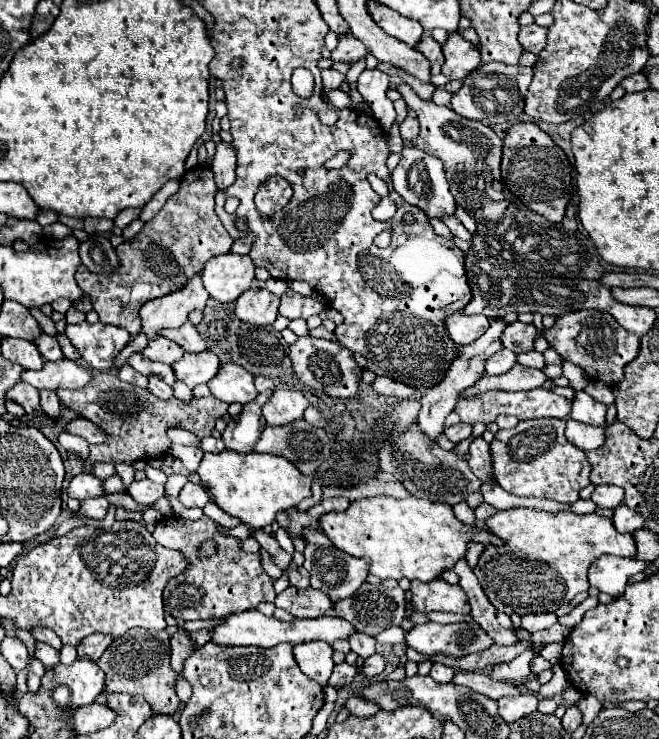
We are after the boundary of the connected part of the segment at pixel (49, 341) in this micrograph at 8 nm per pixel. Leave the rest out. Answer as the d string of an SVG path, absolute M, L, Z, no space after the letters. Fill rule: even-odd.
M42 333L40 339L36 339L36 345L38 345L38 351L42 353L42 357L46 361L58 361L58 359L64 357L64 353L62 353L56 337L50 337L50 335Z

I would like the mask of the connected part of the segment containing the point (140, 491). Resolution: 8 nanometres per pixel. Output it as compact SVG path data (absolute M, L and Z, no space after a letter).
M142 479L142 481L134 481L130 487L128 487L128 493L142 505L150 505L154 503L156 499L164 497L164 485L158 485L158 483L152 483L148 479Z

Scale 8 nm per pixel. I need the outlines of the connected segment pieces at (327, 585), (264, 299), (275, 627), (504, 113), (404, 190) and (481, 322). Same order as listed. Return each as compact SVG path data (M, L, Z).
M306 545L304 549L304 569L310 573L310 583L314 589L322 589L334 603L340 601L340 599L346 599L350 597L352 593L358 591L358 587L366 581L366 575L368 575L368 567L370 567L370 561L366 559L356 559L352 555L346 555L342 553L340 549L336 549L334 545L328 545L328 547L322 547L322 545Z
M252 287L236 299L236 317L250 325L272 325L278 317L280 297L268 289Z
M242 611L230 613L224 621L210 629L210 641L218 645L256 645L256 647L274 647L278 643L308 643L308 641L336 641L348 639L354 627L340 619L340 617L318 617L318 619L294 619L294 621L280 621L276 617L266 617L260 611Z
M498 61L480 65L464 79L460 91L452 95L452 109L462 117L482 123L514 123L524 111L524 97L532 77L534 69L524 65L502 65Z
M404 147L402 149L400 163L392 173L392 183L394 183L394 191L400 193L404 201L408 201L410 205L418 205L428 217L442 219L444 215L454 213L456 203L450 193L442 161L438 161L436 157L430 157L428 153L424 153L418 147Z
M454 313L446 319L446 327L448 327L446 331L454 343L468 345L470 341L476 341L490 327L490 321L484 315Z

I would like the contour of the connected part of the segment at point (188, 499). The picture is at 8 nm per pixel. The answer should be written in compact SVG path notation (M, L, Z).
M186 483L178 495L178 501L184 507L204 507L210 501L210 495L206 493L206 489L202 489L202 485L198 483Z

